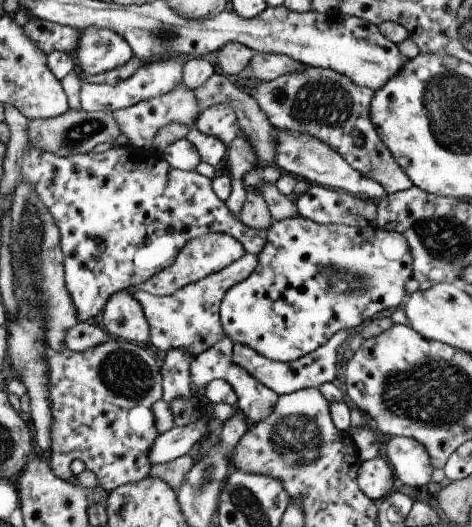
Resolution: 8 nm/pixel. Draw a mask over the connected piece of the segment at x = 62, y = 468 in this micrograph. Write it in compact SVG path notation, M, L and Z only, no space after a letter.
M110 338L101 345L74 352L65 349L54 352L47 348L48 400L51 406L51 443L47 462L52 474L68 481L72 474L70 462L75 458L85 464L85 468L95 474L97 484L110 492L119 486L141 481L149 476L151 464L147 452L158 436L154 428L151 406L161 398L161 374L154 358L136 344Z

